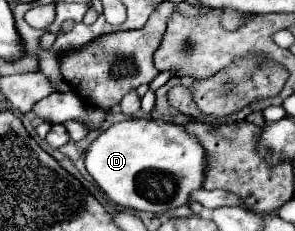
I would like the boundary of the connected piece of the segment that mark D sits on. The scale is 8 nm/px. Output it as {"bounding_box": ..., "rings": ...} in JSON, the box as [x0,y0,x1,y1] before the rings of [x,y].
{"bounding_box":[85,118,207,214],"rings":[[[129,118],[109,126],[89,148],[85,158],[87,172],[101,186],[101,190],[119,206],[145,210],[153,214],[161,214],[173,208],[179,208],[191,200],[191,194],[203,188],[203,178],[207,170],[207,154],[195,134],[191,134],[185,126],[155,118]]]}

